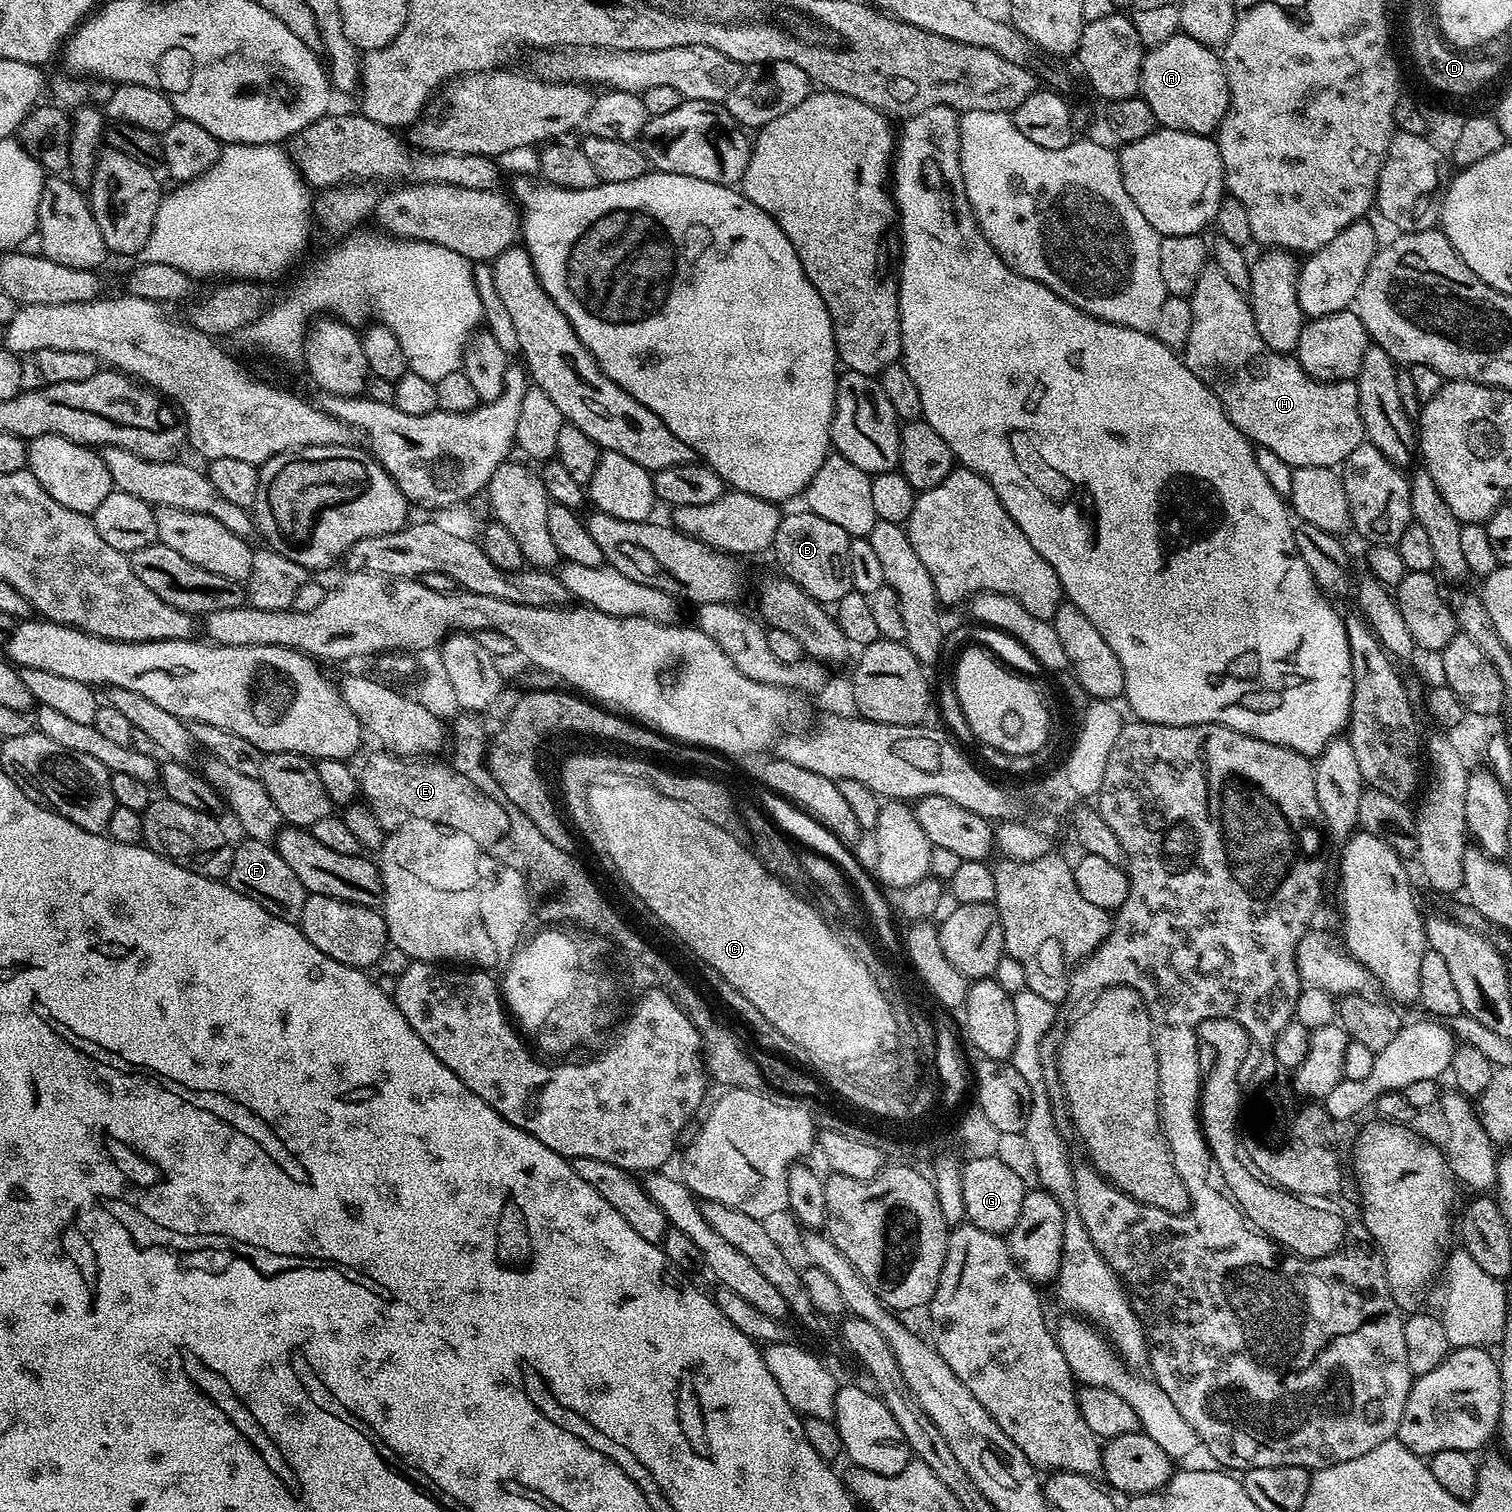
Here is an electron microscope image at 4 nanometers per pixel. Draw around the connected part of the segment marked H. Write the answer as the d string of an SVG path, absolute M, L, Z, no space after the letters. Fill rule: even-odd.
M1209 262L1202 270L1202 274L1198 274L1198 286L1194 286L1190 299L1192 302L1192 325L1190 326L1190 338L1182 349L1184 364L1216 395L1218 402L1222 402L1230 422L1234 422L1234 426L1238 426L1238 430L1242 430L1242 434L1247 440L1252 441L1253 445L1272 450L1292 469L1305 468L1306 466L1335 469L1337 466L1343 465L1346 458L1350 458L1350 453L1353 450L1358 450L1358 446L1365 443L1364 423L1360 413L1360 399L1358 398L1358 386L1355 379L1337 380L1335 382L1316 380L1310 374L1306 374L1306 370L1302 370L1300 361L1296 359L1295 355L1270 350L1270 346L1266 346L1266 342L1262 342L1262 338L1258 334L1258 326L1254 322L1249 297L1245 293L1239 292L1234 286L1230 286L1226 274L1222 274L1222 270L1218 270L1215 262Z

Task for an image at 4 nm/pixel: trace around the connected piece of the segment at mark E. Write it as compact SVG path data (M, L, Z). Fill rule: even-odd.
M379 751L372 752L365 758L364 765L358 768L358 779L363 803L368 805L368 809L374 814L374 818L378 818L383 828L391 830L411 820L425 820L439 824L441 828L461 832L473 845L499 845L503 841L508 829L504 805L482 794L482 791L478 790L478 787L474 786L468 778L464 778L458 770L452 768L451 763L444 761L443 764L442 761L436 760L440 758L398 756L395 752Z

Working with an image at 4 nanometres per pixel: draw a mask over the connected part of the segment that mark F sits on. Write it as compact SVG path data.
M247 838L241 839L241 844L235 845L230 862L230 870L226 877L226 882L238 894L246 898L254 898L262 910L270 910L274 918L282 918L293 922L299 921L302 914L302 906L306 898L310 895L298 882L298 877L294 875L294 870L282 862L282 858L276 853L275 847L271 843L263 844L257 840Z

